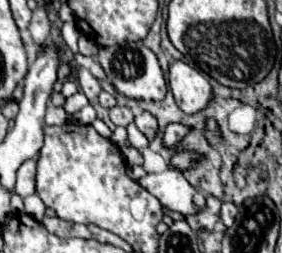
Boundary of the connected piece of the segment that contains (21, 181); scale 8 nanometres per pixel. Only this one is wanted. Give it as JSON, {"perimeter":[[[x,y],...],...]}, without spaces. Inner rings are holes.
{"perimeter":[[[36,157],[28,159],[16,171],[16,193],[20,197],[28,197],[36,191]]]}

